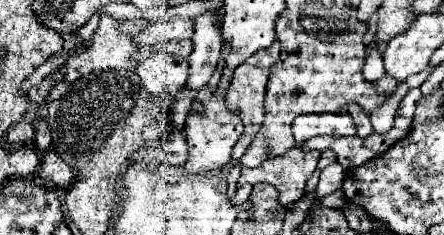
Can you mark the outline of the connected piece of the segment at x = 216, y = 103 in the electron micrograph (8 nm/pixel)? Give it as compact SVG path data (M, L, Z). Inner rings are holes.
M200 93L196 99L196 111L192 111L184 123L186 141L188 141L188 161L184 165L186 173L198 175L222 169L230 161L230 153L234 143L244 131L244 123L240 115L230 113L226 109L224 97L218 97L216 93Z

